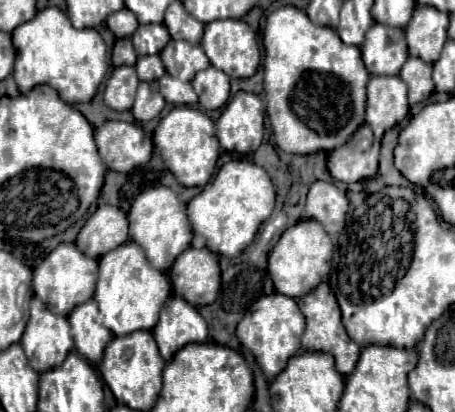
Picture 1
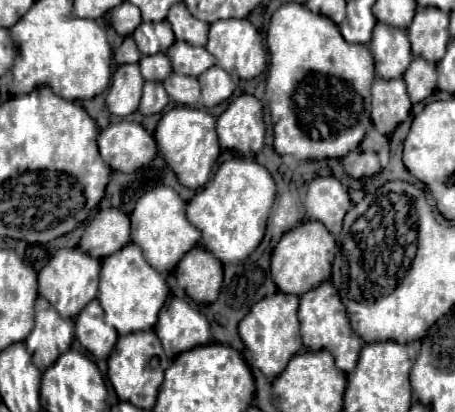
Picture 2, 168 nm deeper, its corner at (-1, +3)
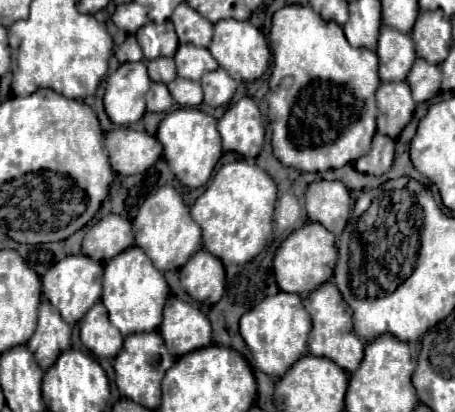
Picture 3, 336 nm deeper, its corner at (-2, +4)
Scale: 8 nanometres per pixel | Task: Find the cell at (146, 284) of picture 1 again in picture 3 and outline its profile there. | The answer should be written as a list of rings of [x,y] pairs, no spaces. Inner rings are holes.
[[[138,246],[120,252],[116,258],[104,264],[102,304],[110,314],[110,322],[122,332],[122,336],[158,330],[166,298],[168,298],[168,284],[162,272],[158,272],[152,266],[150,258]]]

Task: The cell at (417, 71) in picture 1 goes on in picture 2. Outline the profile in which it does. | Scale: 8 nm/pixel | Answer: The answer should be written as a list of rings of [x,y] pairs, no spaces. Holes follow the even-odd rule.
[[[415,57],[411,61],[403,79],[407,83],[407,93],[411,97],[411,103],[419,103],[419,101],[427,99],[437,87],[435,65],[427,63],[425,59],[419,59],[419,57]]]

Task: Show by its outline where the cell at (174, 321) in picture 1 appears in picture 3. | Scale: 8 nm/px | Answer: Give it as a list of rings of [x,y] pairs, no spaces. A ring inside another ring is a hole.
[[[170,296],[164,306],[160,334],[172,356],[184,356],[212,344],[212,328],[206,314],[176,296]]]

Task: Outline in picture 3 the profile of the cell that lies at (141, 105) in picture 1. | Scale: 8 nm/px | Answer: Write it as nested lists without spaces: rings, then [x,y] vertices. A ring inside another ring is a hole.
[[[152,82],[148,94],[146,94],[146,104],[148,104],[148,112],[164,112],[172,106],[172,94],[168,90],[166,84],[160,82]]]

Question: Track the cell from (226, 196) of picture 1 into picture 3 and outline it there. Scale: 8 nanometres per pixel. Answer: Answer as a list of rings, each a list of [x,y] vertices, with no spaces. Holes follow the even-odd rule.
[[[236,160],[224,164],[210,180],[206,192],[190,208],[192,218],[202,228],[202,246],[216,254],[224,264],[246,264],[258,256],[272,234],[272,216],[276,202],[274,180],[256,164]]]

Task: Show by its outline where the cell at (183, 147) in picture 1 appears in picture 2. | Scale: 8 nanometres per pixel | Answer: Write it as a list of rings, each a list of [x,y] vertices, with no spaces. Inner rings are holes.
[[[173,107],[161,117],[155,129],[155,141],[159,147],[159,155],[175,171],[181,185],[197,189],[209,181],[211,169],[221,153],[213,115],[193,107]]]

